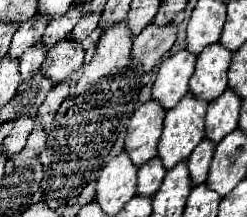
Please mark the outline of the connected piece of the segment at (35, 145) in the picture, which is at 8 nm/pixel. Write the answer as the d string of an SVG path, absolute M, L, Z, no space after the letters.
M36 124L34 126L34 132L30 134L26 146L22 150L46 150L46 132L44 132L44 126Z

